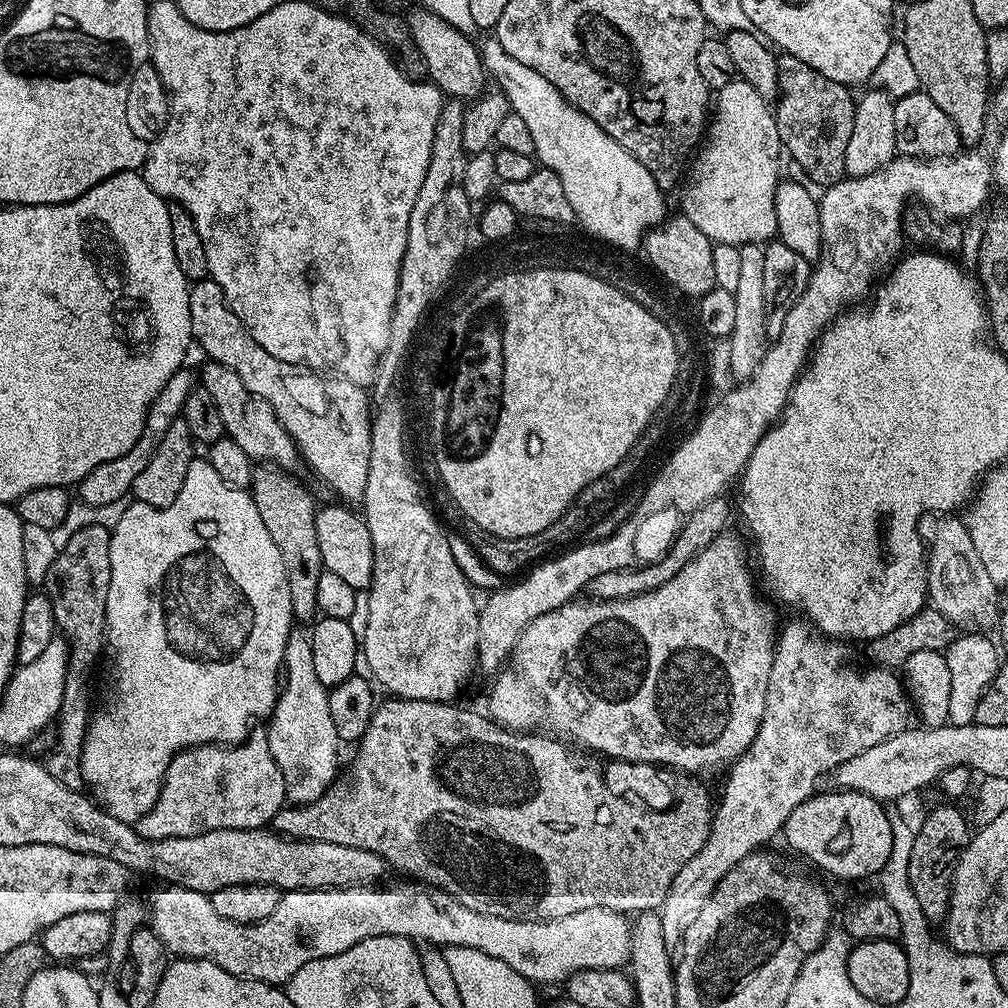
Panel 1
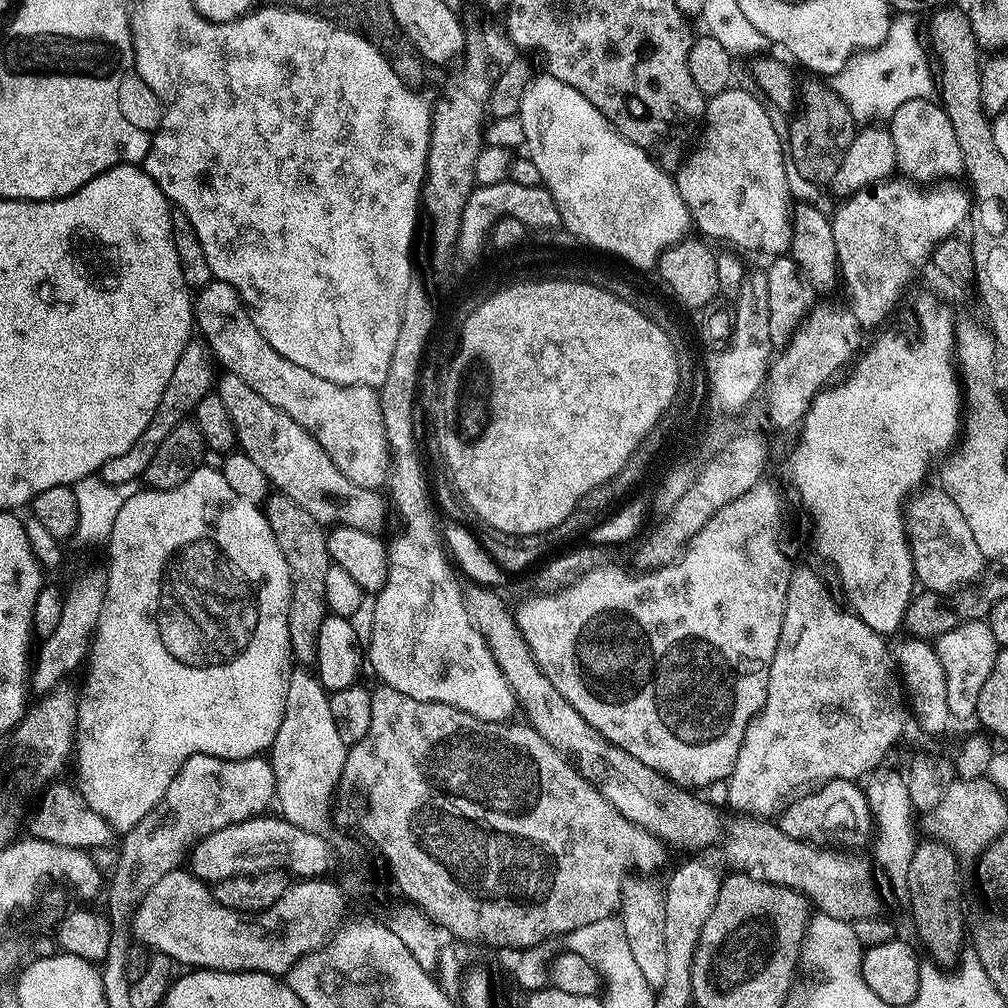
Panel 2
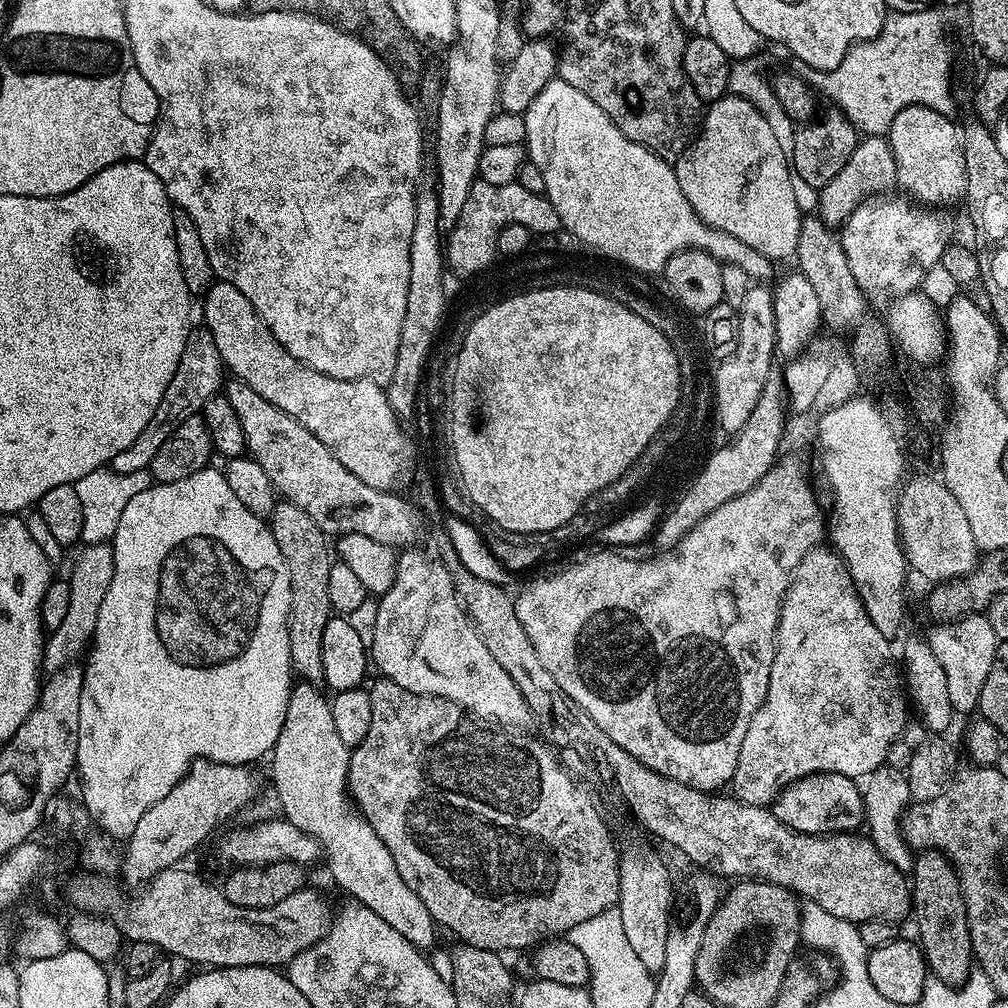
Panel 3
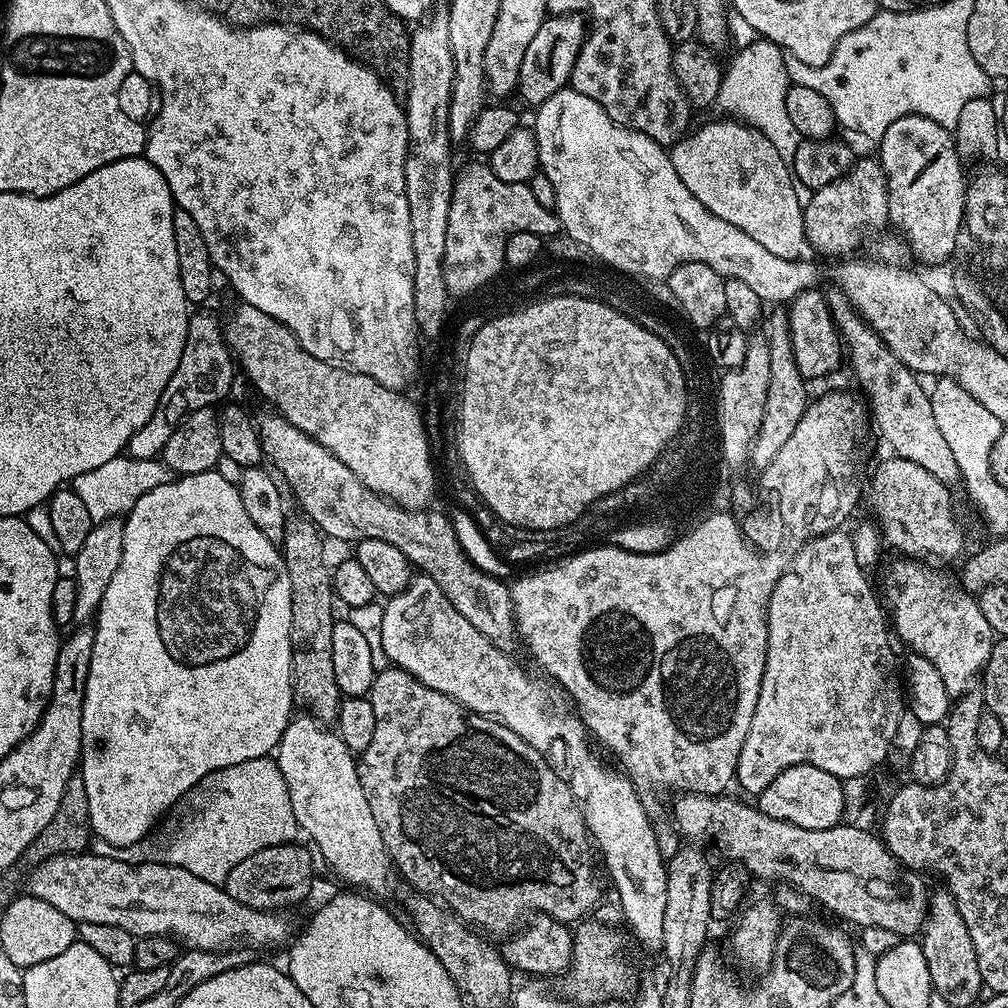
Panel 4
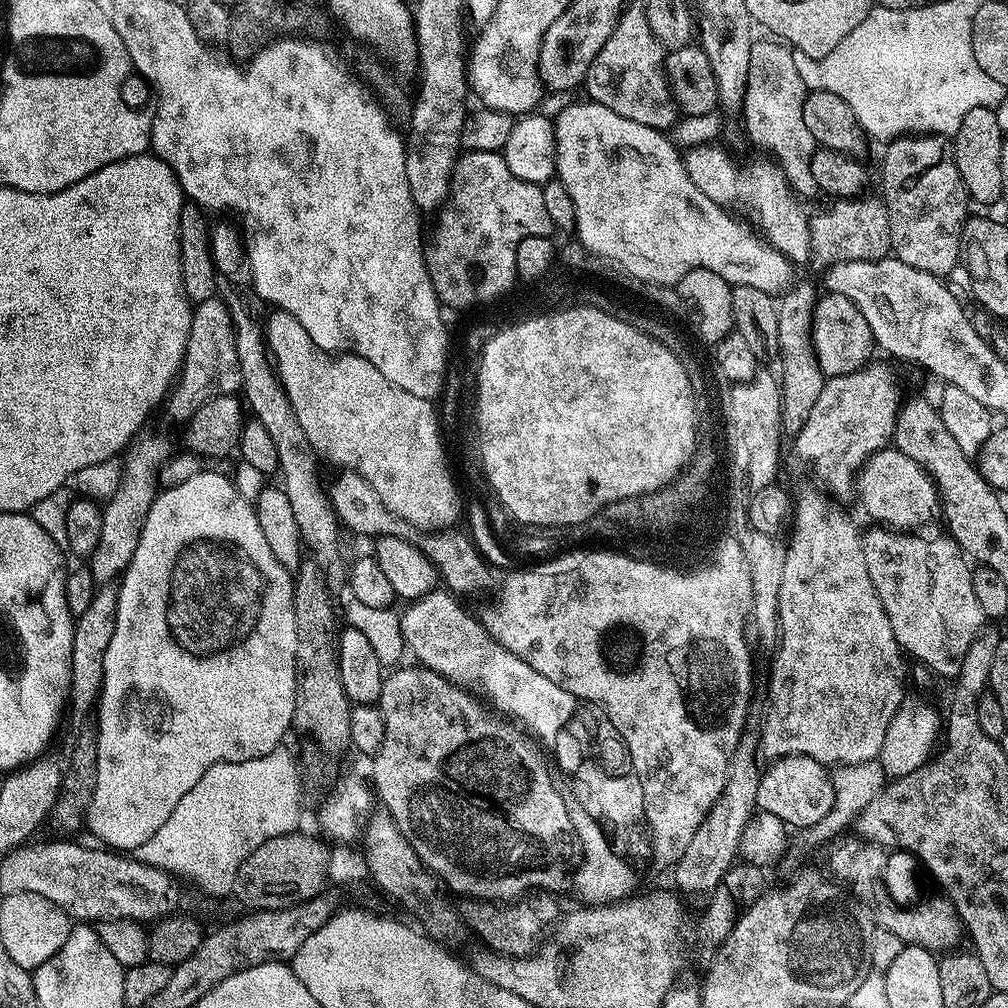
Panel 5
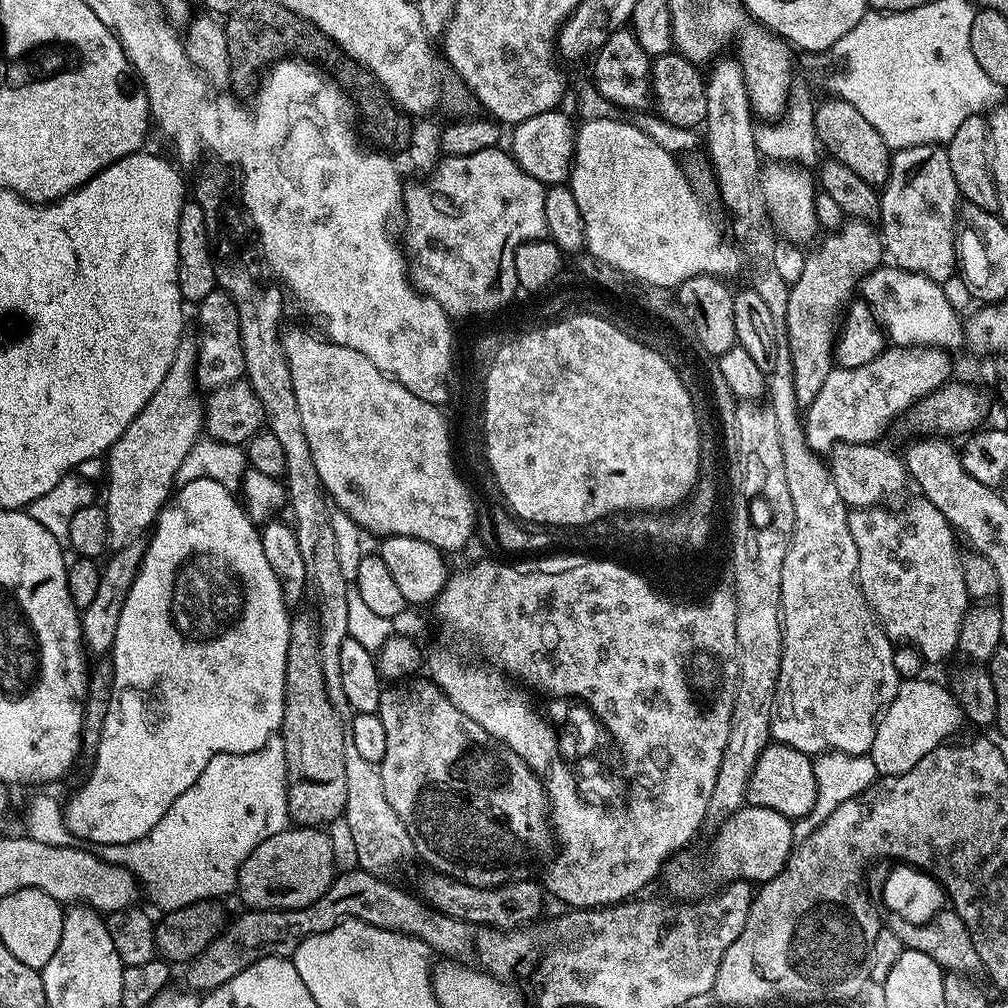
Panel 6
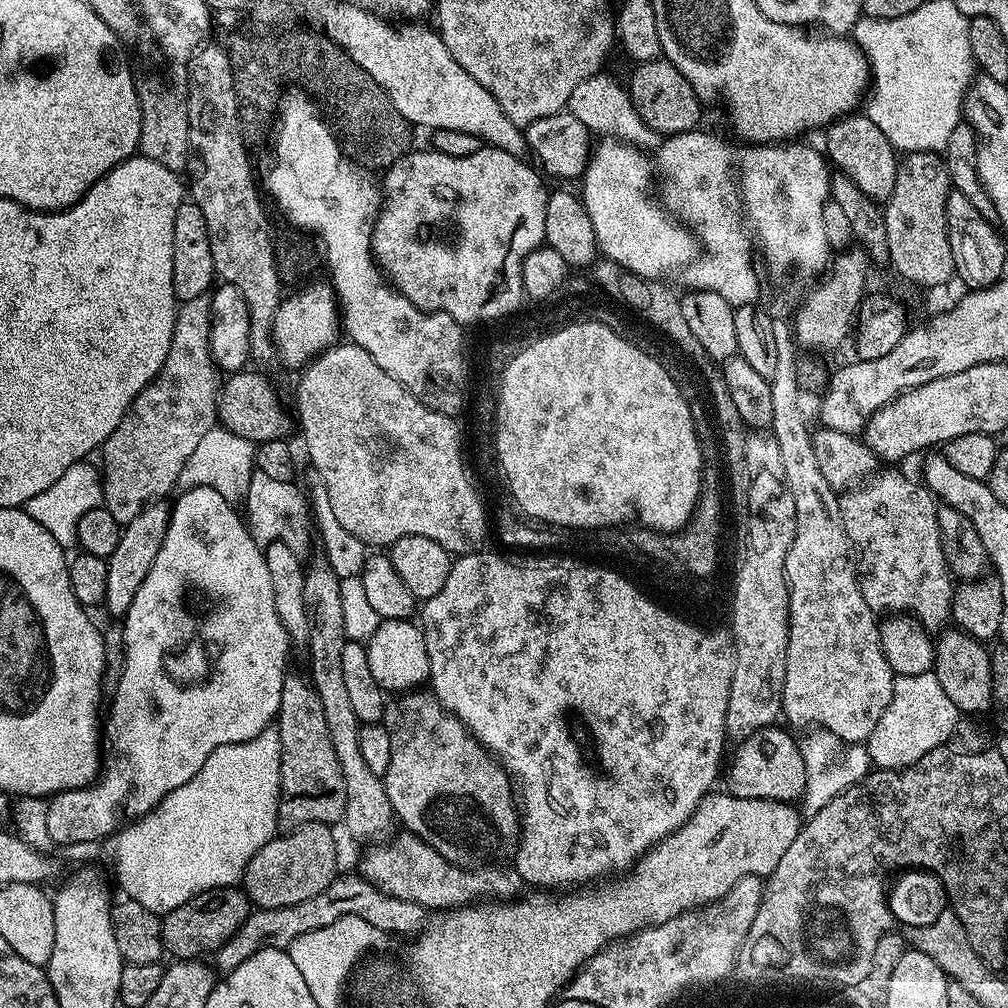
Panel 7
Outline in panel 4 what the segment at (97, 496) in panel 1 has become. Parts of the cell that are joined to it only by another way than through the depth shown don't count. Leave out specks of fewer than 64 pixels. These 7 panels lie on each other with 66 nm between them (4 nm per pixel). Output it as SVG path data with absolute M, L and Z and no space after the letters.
M196 310L189 315L186 346L182 350L178 370L174 370L174 378L166 382L166 390L162 390L162 398L150 422L146 422L146 426L130 438L126 452L133 460L157 459L163 453L166 442L170 442L170 434L174 434L176 425L194 410L219 405L219 400L231 390L236 372L238 376L232 350L224 340L221 317L204 311L208 310Z

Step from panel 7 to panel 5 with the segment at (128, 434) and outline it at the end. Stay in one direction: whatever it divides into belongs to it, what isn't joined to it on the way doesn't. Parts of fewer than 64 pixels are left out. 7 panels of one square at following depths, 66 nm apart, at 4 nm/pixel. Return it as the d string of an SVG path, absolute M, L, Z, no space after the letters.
M148 436L145 440L139 440L123 453L120 485L103 505L102 534L98 534L98 544L86 560L86 567L92 573L93 581L100 586L119 577L128 567L134 546L138 544L140 527L158 491L158 469L170 456L168 444L162 437Z

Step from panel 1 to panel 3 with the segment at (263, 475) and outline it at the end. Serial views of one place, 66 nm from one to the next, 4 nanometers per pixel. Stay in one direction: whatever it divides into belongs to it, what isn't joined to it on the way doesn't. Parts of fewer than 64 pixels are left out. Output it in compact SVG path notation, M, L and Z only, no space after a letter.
M287 502L277 503L273 508L270 527L274 542L278 542L282 558L288 560L290 570L292 597L288 615L288 637L292 667L301 681L320 682L324 678L322 634L326 630L326 622L334 615L330 602L330 570L334 563L330 540L318 526L318 522L314 522L314 518L306 514L306 510L298 510L298 506Z

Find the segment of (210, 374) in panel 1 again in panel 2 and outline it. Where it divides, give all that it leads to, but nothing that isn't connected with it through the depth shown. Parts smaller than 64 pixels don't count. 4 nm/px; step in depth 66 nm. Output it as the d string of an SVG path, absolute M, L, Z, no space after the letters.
M224 372L221 377L221 380L219 377L215 381L214 391L218 398L222 398L226 414L230 414L239 451L246 453L257 464L258 470L266 474L273 489L298 502L298 506L302 506L302 510L306 510L306 514L310 514L310 518L314 518L321 526L344 525L367 532L381 531L386 502L379 491L354 486L354 482L350 482L334 466L315 436L298 426L290 414L266 402L262 394L250 390L250 386L246 386L238 374Z

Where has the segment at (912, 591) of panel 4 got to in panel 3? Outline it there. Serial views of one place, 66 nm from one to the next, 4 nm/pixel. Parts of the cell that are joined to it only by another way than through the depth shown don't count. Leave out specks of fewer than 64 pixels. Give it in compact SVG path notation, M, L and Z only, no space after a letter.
M977 614L961 616L958 622L937 623L926 634L926 641L937 655L946 674L949 686L950 706L953 713L975 713L980 706L982 682L986 682L986 674L990 674L990 666L996 661L997 638L994 630L990 630L987 615Z

